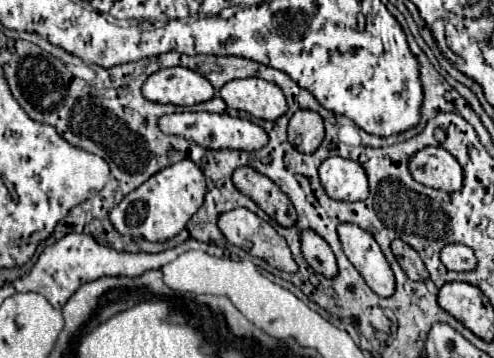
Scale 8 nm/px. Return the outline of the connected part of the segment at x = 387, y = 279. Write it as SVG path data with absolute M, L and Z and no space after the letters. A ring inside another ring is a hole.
M341 224L337 232L349 262L359 270L367 286L383 298L393 296L395 276L375 238L353 224Z

